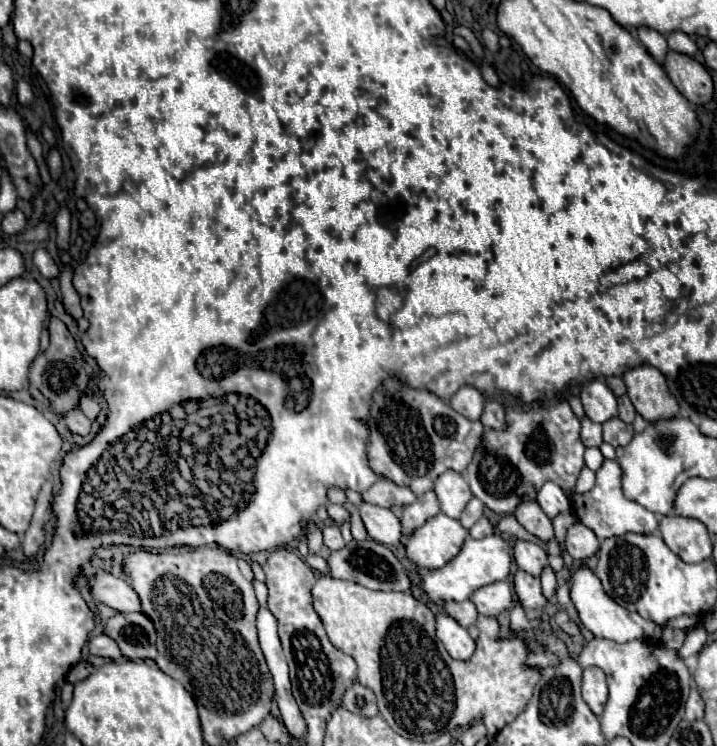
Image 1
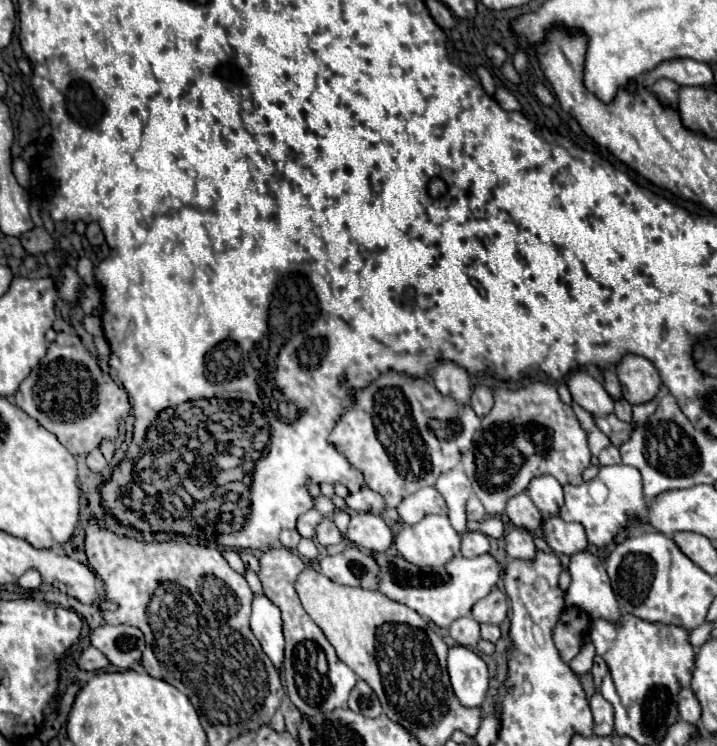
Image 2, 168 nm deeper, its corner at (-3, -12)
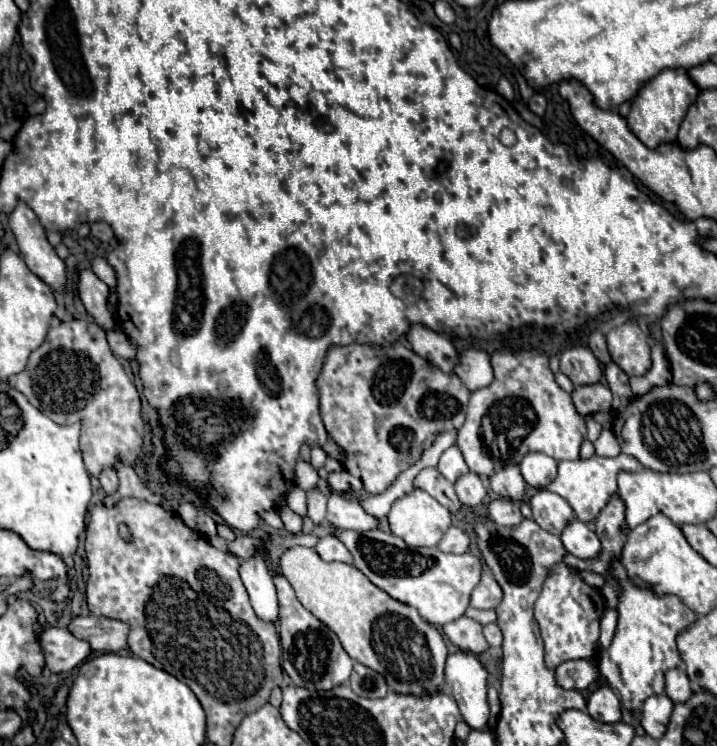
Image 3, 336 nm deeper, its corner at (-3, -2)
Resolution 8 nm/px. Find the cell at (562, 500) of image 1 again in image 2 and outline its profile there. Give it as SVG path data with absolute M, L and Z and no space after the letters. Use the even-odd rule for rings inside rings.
M540 476L534 478L528 486L528 496L532 498L532 502L536 504L536 508L540 510L540 514L544 518L548 516L556 516L564 504L564 494L562 494L562 486L556 478L552 476Z

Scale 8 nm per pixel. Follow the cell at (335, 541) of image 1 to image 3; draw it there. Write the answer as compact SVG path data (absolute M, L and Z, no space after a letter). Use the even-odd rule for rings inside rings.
M312 488L306 492L306 502L308 502L310 520L314 524L324 524L326 522L326 496L318 488Z

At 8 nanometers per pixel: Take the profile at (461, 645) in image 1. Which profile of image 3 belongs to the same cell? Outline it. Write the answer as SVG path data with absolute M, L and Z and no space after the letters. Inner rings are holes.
M468 652L450 654L446 660L444 676L446 688L458 702L464 722L472 730L486 730L490 718L490 708L486 700L488 674L478 656Z

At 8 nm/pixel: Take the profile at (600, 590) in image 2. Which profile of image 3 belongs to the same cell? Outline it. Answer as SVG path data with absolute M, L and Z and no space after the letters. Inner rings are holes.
M572 518L572 522L568 522L560 538L566 550L578 558L596 558L600 554L598 536L586 522L580 522L578 518Z

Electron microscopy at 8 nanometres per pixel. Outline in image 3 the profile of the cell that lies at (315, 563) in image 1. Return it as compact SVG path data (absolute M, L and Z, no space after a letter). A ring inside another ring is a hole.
M282 502L278 506L278 516L284 522L284 530L290 534L300 534L302 532L302 518L298 514L294 514L286 502Z

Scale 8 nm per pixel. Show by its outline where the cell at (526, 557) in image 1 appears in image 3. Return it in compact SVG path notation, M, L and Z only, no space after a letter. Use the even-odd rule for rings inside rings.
M494 498L488 504L488 510L490 510L490 518L500 526L514 526L522 520L520 504L512 502L510 498Z

